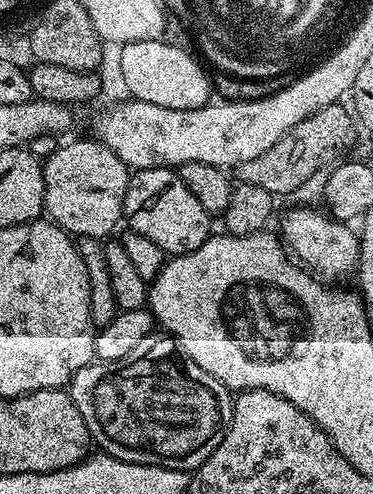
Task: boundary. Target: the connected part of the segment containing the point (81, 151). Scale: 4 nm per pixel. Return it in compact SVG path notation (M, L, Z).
M95 138L61 143L43 161L44 212L47 219L73 237L108 238L124 214L124 199L128 189L128 165Z

